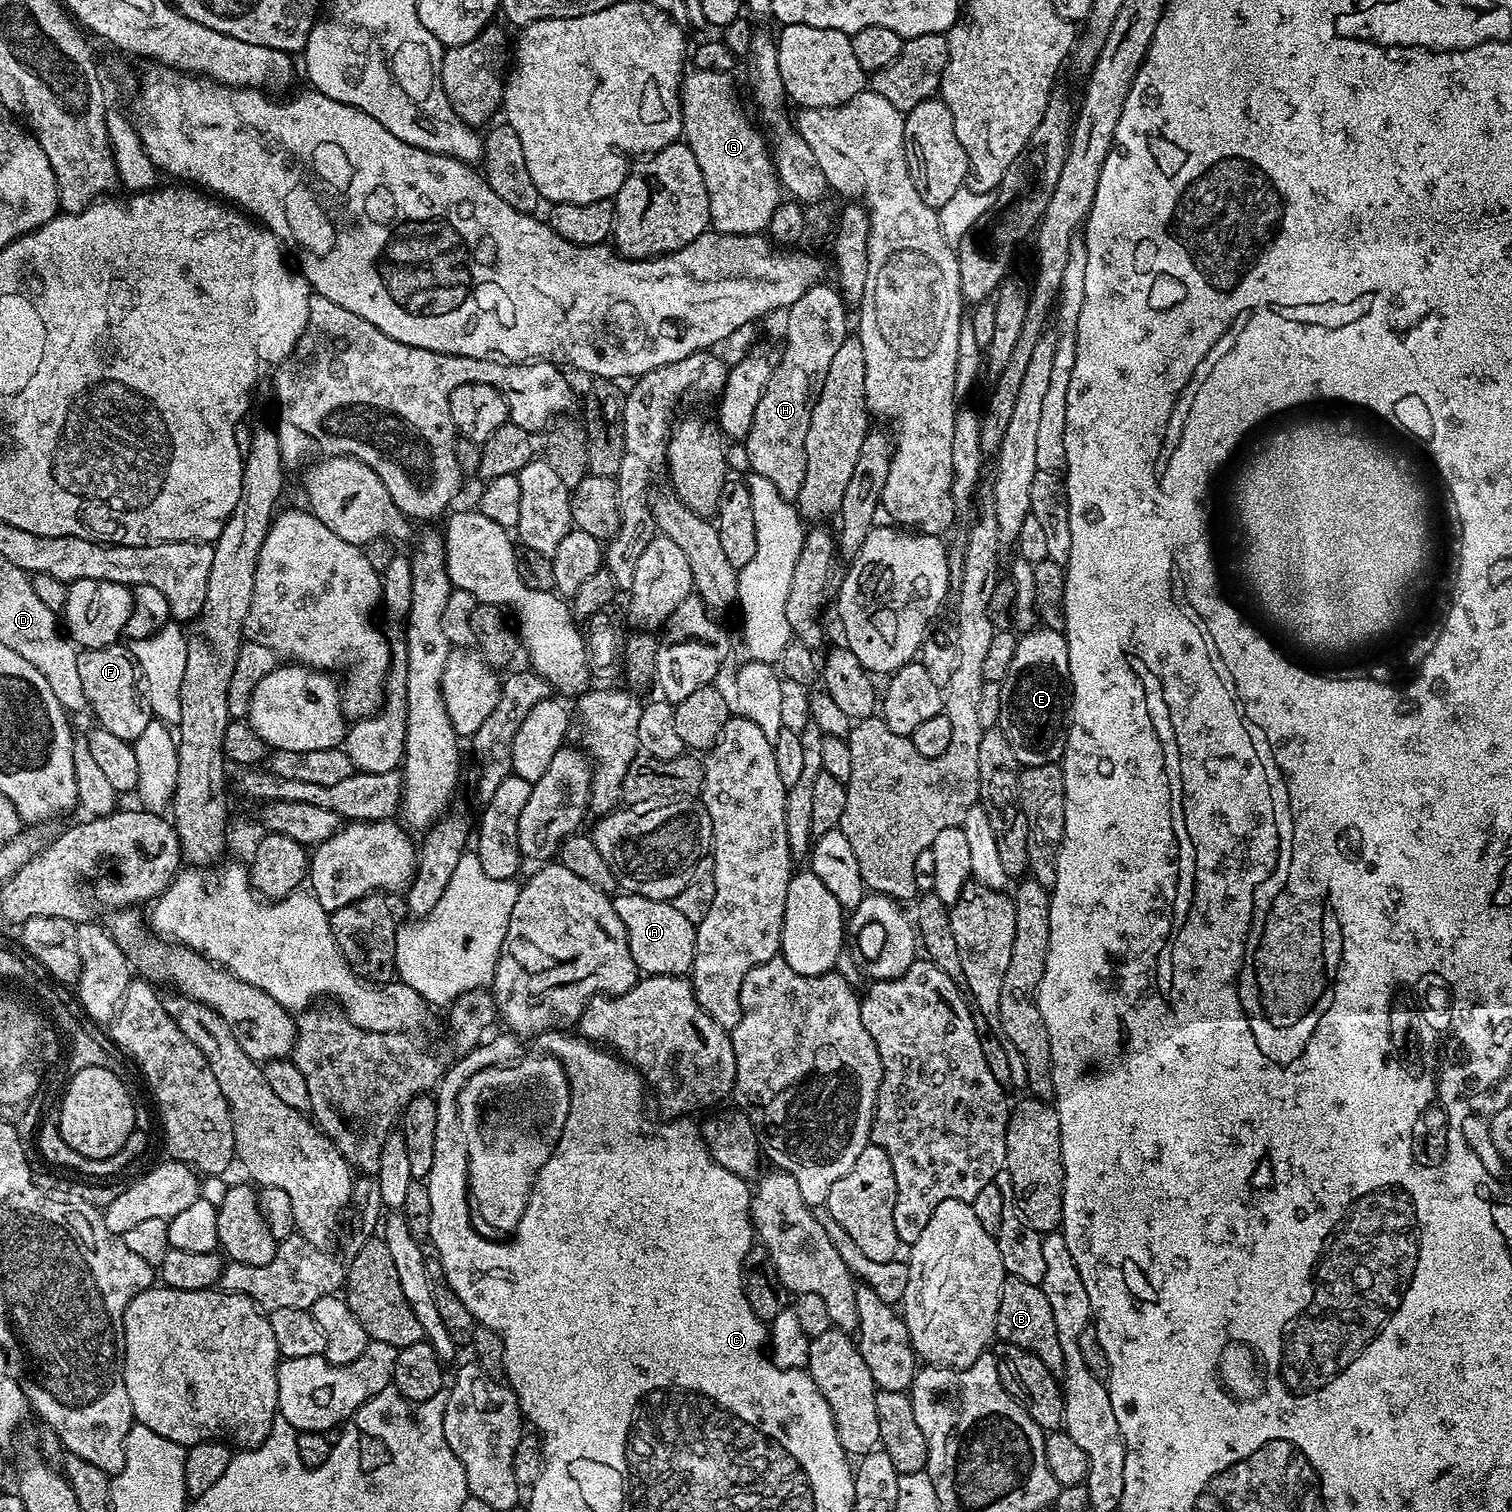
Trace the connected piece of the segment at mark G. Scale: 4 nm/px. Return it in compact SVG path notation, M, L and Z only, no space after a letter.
M695 69L685 71L680 81L680 113L682 114L682 133L683 143L687 144L690 150L694 150L694 158L698 158L698 170L702 170L702 178L706 184L706 194L710 198L710 218L712 219L711 227L722 234L738 234L739 236L755 236L763 233L768 227L770 218L774 210L780 204L782 199L782 189L780 179L776 176L776 166L772 163L772 153L765 137L752 129L750 121L744 117L744 112L740 109L740 100L736 97L736 84L728 77L727 71L710 71L708 69Z

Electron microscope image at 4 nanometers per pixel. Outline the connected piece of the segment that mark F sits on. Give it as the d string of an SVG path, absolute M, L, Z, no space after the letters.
M120 642L105 648L85 648L77 660L88 707L91 714L96 715L95 723L110 730L110 734L117 738L134 742L154 716L147 707L142 706L142 684L130 648Z

